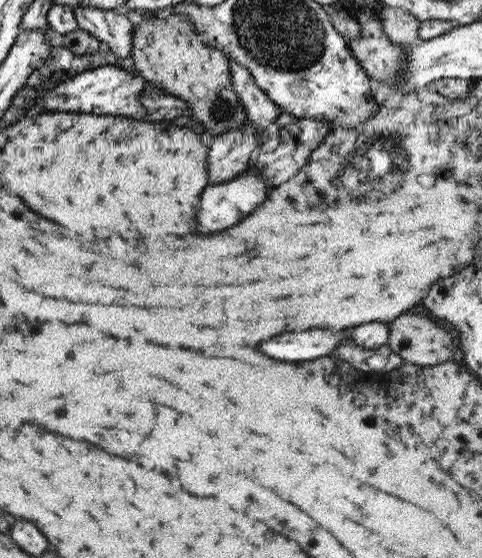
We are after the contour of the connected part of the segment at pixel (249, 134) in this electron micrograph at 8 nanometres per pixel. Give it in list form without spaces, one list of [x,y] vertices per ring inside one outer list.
[[[245,120],[246,124],[235,131],[223,132],[209,139],[207,152],[207,184],[219,184],[225,180],[233,180],[239,172],[247,170],[249,154],[257,150],[260,145],[260,135],[258,130],[252,126],[251,120]]]

